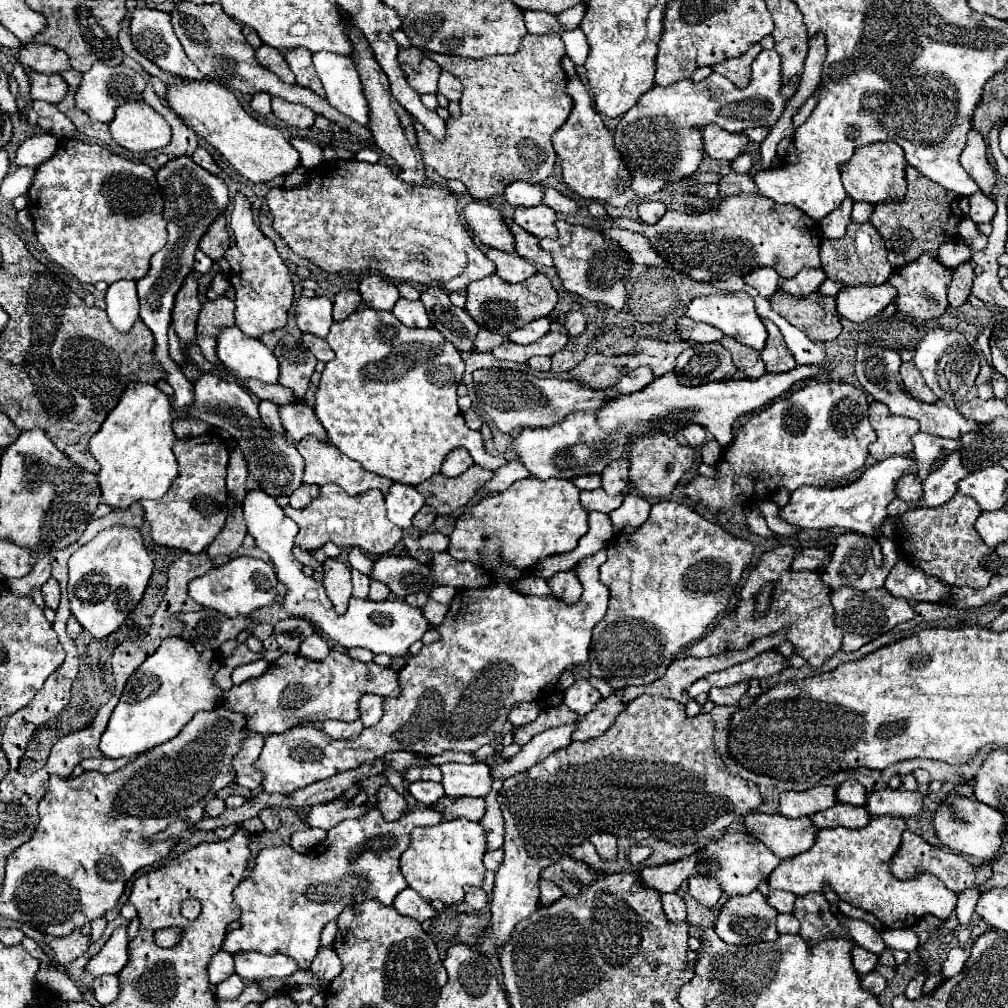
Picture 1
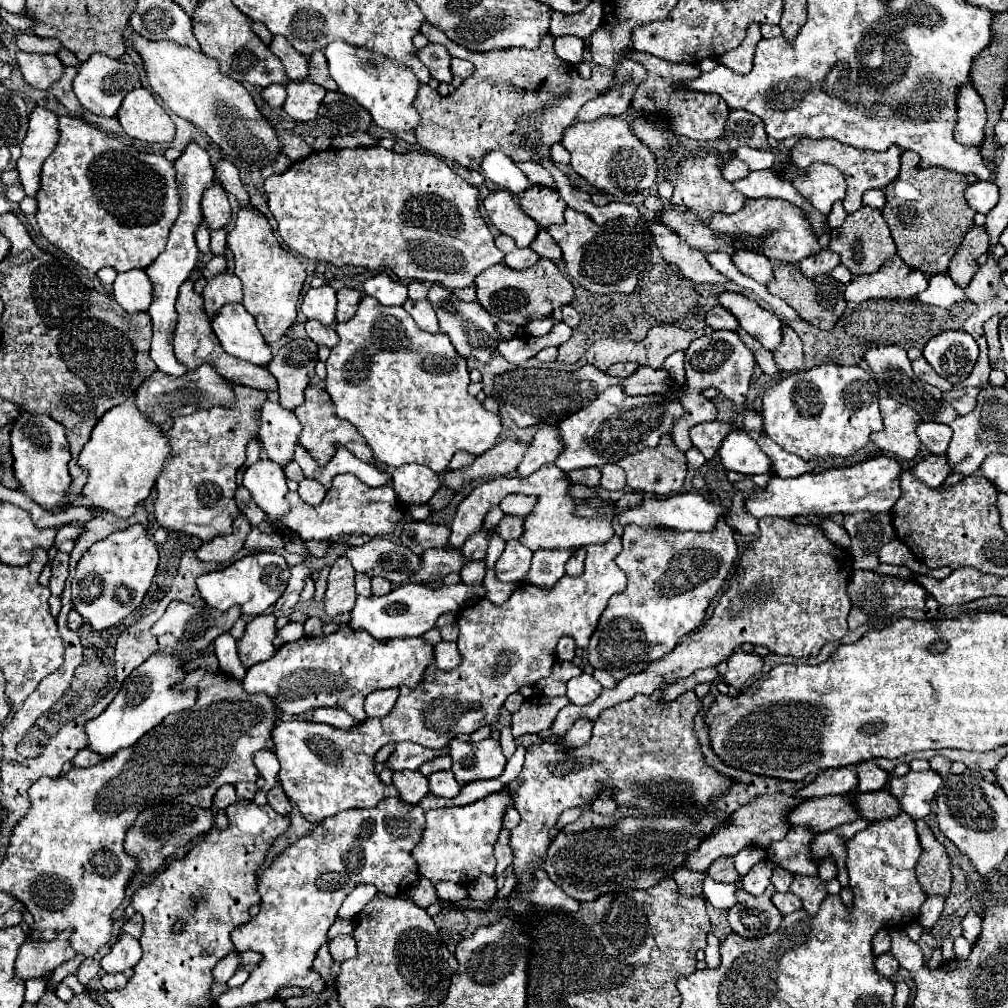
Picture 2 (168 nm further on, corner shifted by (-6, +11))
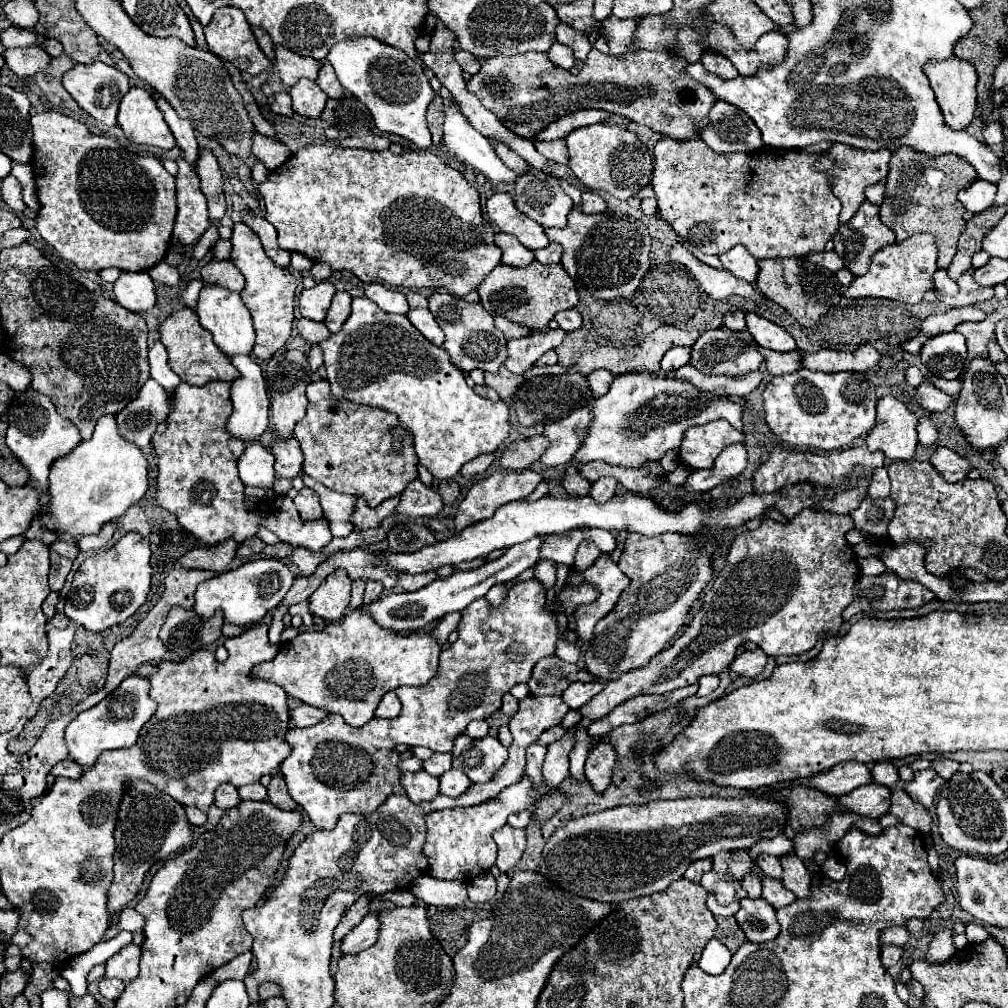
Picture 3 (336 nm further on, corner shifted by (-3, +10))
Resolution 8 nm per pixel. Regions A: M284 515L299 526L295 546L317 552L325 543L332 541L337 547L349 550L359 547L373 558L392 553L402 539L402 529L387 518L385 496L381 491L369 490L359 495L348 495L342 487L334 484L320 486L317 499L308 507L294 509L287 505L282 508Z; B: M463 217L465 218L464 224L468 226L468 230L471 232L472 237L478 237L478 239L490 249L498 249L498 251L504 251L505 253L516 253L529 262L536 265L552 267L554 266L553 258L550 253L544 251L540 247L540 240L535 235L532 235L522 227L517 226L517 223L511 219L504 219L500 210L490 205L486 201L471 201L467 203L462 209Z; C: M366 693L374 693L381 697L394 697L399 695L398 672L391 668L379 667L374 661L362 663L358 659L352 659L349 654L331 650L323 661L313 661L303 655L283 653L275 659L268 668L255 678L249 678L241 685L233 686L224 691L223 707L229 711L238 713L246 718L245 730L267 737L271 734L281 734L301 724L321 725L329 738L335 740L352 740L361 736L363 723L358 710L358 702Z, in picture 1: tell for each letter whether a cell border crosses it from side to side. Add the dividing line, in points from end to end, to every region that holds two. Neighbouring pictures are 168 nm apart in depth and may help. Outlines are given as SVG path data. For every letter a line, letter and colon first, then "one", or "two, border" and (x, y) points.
A: one
B: two, border (504, 219), (504, 225), (513, 237), (514, 249), (516, 251)
C: two, border (359, 718), (351, 721), (328, 719), (320, 724)

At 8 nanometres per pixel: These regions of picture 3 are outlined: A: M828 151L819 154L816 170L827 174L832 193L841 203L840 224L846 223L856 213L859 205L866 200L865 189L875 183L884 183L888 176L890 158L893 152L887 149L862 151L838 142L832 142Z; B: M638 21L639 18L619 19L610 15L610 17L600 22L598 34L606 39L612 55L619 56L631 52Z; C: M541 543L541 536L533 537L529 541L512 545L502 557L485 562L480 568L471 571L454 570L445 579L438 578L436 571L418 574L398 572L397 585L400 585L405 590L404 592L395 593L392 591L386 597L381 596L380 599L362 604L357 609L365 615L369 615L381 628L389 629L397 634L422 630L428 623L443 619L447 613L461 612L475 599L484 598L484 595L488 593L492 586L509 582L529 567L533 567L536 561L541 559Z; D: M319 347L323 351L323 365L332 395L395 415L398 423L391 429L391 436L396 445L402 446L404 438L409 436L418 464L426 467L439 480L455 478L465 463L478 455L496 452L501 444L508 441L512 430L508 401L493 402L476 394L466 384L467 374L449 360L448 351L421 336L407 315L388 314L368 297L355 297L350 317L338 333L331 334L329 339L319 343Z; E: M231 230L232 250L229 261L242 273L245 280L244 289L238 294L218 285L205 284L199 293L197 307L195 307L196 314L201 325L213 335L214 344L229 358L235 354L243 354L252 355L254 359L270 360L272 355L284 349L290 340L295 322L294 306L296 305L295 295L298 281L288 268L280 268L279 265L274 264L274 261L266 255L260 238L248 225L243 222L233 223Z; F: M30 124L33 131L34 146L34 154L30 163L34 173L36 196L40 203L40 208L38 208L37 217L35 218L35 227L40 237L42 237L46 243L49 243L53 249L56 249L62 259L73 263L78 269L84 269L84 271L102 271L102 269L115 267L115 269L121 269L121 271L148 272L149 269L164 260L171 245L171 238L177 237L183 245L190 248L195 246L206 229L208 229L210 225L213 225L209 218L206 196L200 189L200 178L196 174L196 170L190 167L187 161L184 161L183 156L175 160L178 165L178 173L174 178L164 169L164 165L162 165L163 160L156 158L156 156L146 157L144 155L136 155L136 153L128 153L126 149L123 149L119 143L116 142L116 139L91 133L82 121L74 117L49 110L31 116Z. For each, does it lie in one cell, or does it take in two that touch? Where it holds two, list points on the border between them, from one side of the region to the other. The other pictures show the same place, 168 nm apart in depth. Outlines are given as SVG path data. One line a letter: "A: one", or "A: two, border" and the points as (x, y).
A: one
B: one
C: two, border (437, 578), (420, 588), (405, 591)
D: one
E: two, border (239, 294), (252, 319), (255, 335), (254, 344), (251, 348), (252, 354)
F: two, border (175, 178), (176, 215), (172, 225), (173, 236)

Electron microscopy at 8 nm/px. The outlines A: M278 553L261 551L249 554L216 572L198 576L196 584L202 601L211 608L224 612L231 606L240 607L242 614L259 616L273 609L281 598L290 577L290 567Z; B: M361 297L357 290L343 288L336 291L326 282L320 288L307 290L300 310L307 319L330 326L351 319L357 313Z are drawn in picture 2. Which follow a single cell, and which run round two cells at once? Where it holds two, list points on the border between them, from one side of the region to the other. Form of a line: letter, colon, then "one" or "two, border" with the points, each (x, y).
A: one
B: two, border (336, 291), (336, 307), (336, 322)

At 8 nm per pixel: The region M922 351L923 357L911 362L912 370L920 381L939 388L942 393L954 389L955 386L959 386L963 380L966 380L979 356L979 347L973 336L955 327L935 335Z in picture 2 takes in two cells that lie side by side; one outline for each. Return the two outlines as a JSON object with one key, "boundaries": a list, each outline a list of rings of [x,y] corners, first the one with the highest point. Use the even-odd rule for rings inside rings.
{"boundaries":[[[[955,327],[935,335],[922,351],[932,371],[954,386],[969,377],[979,356],[979,347],[973,336]]],[[[920,357],[918,360],[912,361],[911,366],[915,376],[917,376],[920,381],[927,382],[927,384],[931,384],[939,388],[942,393],[954,389],[954,384],[951,384],[951,382],[945,380],[945,378],[932,371],[932,366],[925,361],[924,357]]]]}

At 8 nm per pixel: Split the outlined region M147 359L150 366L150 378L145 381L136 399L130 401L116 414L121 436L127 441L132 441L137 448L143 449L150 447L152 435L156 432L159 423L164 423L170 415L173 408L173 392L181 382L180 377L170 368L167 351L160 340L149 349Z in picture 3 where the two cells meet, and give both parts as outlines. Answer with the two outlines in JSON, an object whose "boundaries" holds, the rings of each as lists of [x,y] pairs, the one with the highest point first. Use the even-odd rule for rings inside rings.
{"boundaries":[[[[160,340],[149,349],[147,359],[150,366],[150,378],[156,380],[165,391],[175,392],[181,379],[170,368],[167,351]]],[[[152,378],[145,381],[136,399],[116,414],[119,433],[137,448],[150,447],[151,438],[173,408],[173,392],[165,391]]]]}

